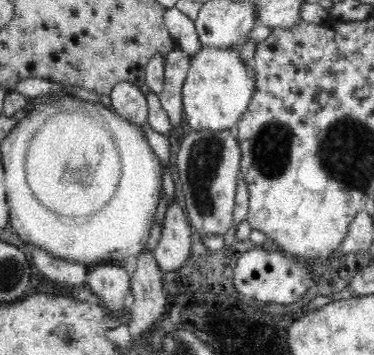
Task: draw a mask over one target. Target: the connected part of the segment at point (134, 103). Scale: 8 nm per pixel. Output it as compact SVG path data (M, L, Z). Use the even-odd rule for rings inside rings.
M123 81L112 87L109 96L112 107L120 115L126 117L132 123L145 126L147 100L144 93L140 91L140 87Z

